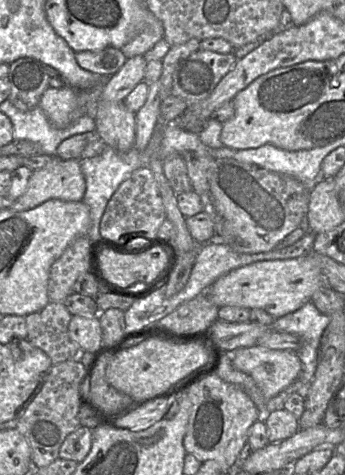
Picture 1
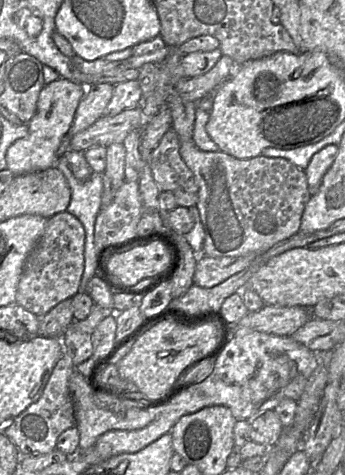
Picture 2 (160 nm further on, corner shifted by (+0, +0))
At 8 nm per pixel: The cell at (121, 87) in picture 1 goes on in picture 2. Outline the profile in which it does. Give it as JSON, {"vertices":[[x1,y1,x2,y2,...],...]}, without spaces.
{"vertices":[[98,84,86,87,85,95,76,109,74,120,67,133,68,136,73,137,86,130,103,117,104,111,112,98,114,85]]}

